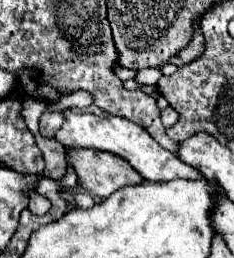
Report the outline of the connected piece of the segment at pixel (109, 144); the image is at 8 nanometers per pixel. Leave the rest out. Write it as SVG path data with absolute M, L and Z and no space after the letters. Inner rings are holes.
M91 104L87 108L69 108L63 114L65 114L65 122L55 132L55 140L59 140L63 146L95 148L95 150L105 150L105 152L117 154L117 156L125 158L143 178L153 180L153 182L165 182L165 180L175 180L175 178L187 178L187 180L201 178L199 170L183 164L173 152L161 148L149 136L147 130L143 130L141 126L137 126L137 124L125 120L125 118L103 112L95 104Z

